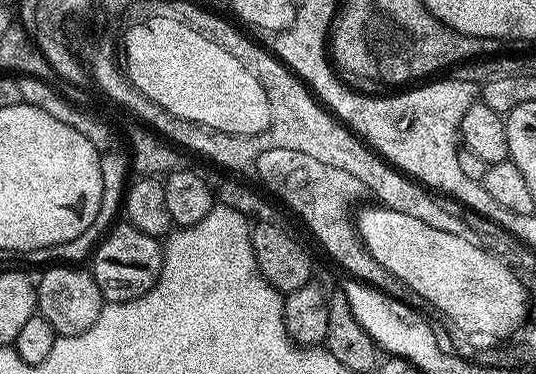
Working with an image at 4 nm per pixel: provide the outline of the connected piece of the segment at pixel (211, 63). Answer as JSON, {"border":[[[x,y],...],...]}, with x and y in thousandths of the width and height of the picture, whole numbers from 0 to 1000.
{"border":[[[280,43],[257,56],[261,59],[252,70],[237,75],[224,115],[239,147],[239,195],[250,198],[254,235],[263,235],[269,257],[295,262],[297,278],[310,283],[313,299],[341,305],[343,321],[377,321],[418,353],[451,348],[481,356],[502,337],[493,318],[493,291],[502,278],[491,211],[465,187],[446,155],[433,150],[433,139],[405,123],[396,104],[382,102],[356,70],[330,61],[308,43]]]}

